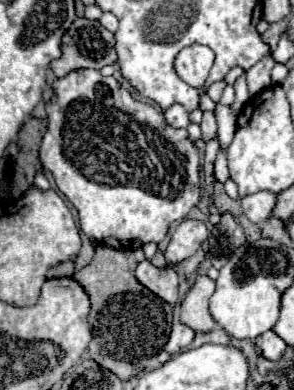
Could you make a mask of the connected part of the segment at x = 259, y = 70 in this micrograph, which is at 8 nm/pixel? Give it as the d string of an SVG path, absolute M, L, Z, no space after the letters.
M270 56L270 58L260 60L258 64L254 64L254 66L246 72L246 84L248 84L250 96L256 96L256 94L260 94L262 90L266 90L266 88L272 86L272 82L270 82L270 72L272 72L274 64L276 64L276 62L274 62L274 58Z

